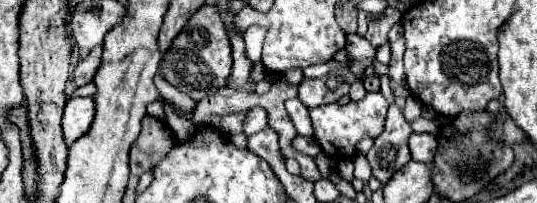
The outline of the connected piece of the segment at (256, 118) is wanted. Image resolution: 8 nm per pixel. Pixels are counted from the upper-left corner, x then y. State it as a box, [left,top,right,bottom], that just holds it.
[243,108,267,136]

